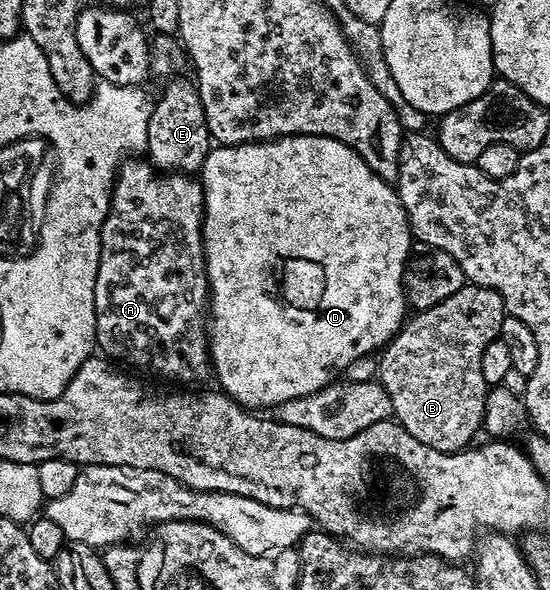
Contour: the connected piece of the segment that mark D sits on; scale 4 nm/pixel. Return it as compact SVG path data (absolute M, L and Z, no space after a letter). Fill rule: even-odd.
M281 136L273 140L256 140L253 144L225 144L212 147L203 160L201 169L201 183L203 186L203 256L207 259L207 282L209 285L209 364L213 369L213 376L219 379L218 387L230 396L240 408L244 410L263 410L259 408L278 409L279 405L289 402L293 398L312 396L332 383L336 378L342 377L353 362L362 356L370 356L386 348L394 336L399 333L405 323L409 312L407 294L405 291L405 273L412 255L413 237L411 226L407 222L407 212L399 200L399 193L388 181L380 178L364 160L358 156L355 149L345 146L328 136Z

